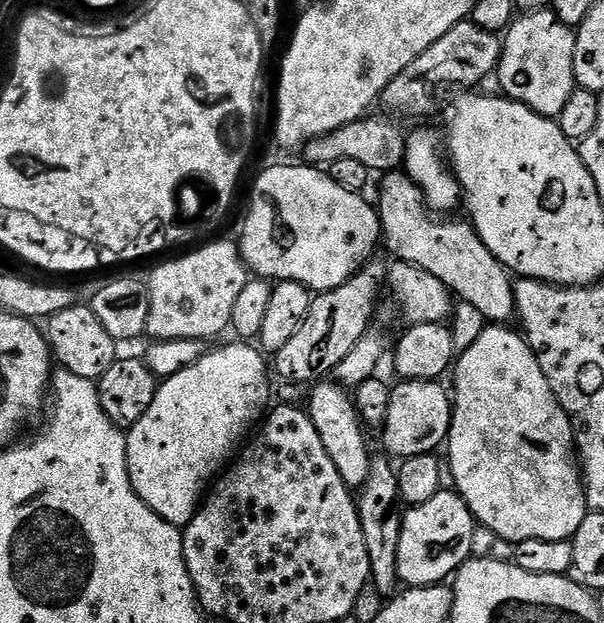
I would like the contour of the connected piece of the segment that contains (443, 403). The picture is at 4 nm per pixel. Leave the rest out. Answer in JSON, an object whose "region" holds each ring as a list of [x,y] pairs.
{"region":[[[397,381],[392,386],[390,396],[390,412],[386,412],[386,420],[382,437],[387,453],[393,459],[403,460],[410,456],[436,454],[447,443],[448,433],[452,427],[453,399],[440,387],[439,381],[405,382]]]}

